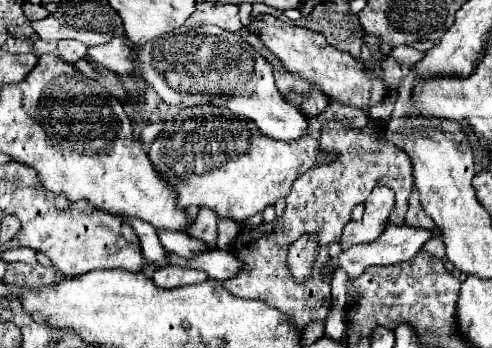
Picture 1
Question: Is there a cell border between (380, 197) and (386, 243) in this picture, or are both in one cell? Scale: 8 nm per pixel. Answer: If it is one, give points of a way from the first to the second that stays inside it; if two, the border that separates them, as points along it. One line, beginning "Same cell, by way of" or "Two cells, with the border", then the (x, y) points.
Two cells, with the border (343, 252), (349, 251), (353, 246), (363, 244), (363, 242), (375, 241), (382, 234), (382, 231), (384, 231), (387, 225)

